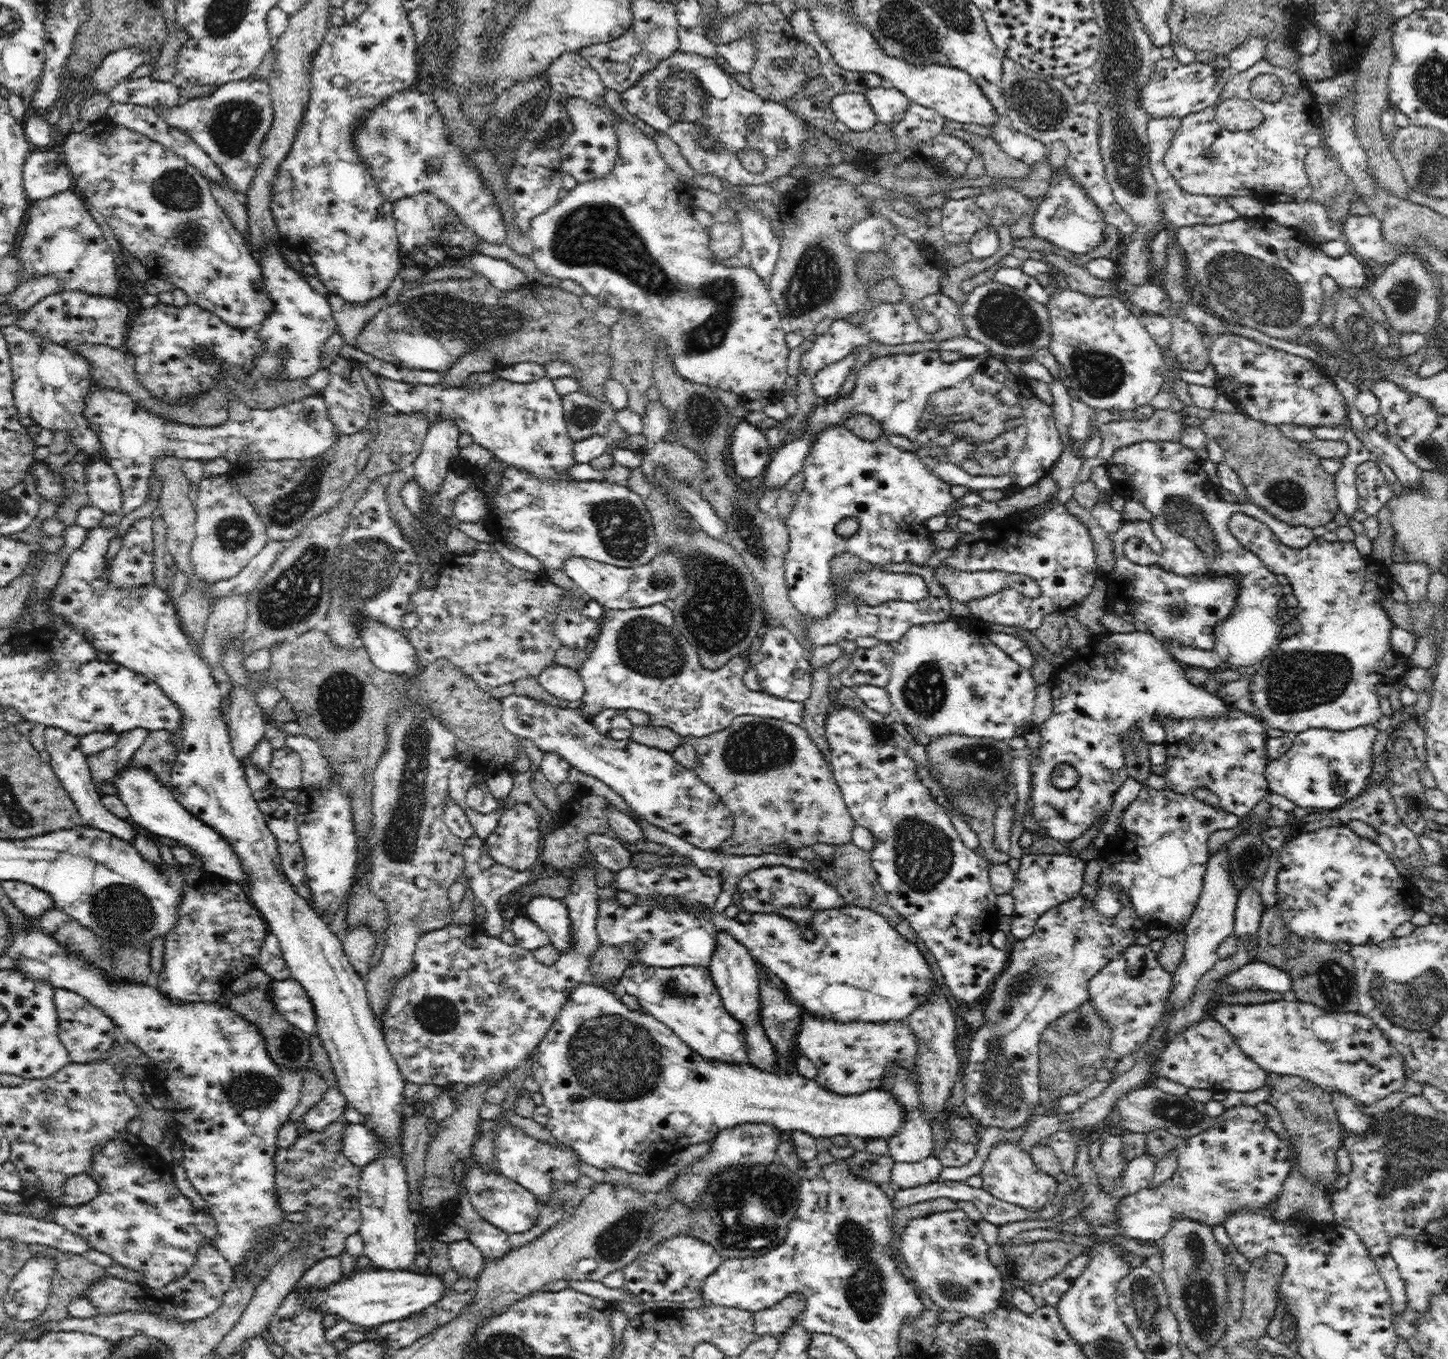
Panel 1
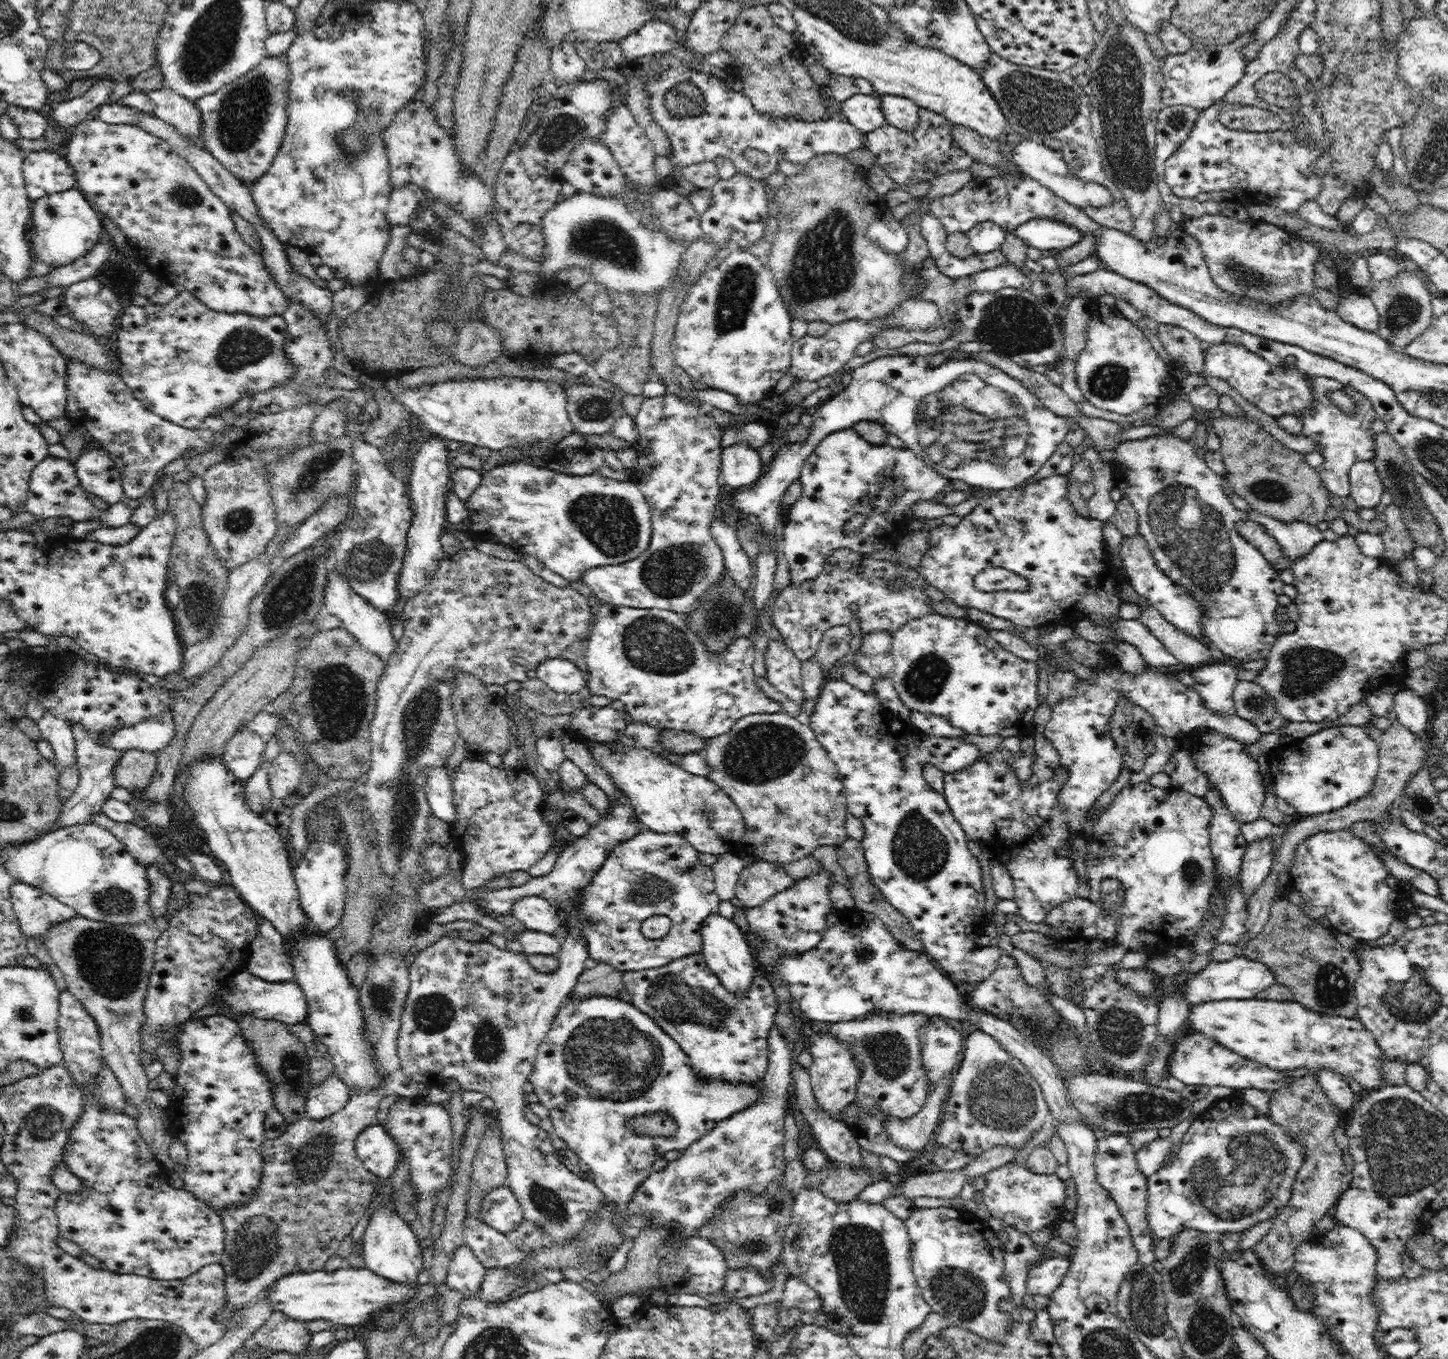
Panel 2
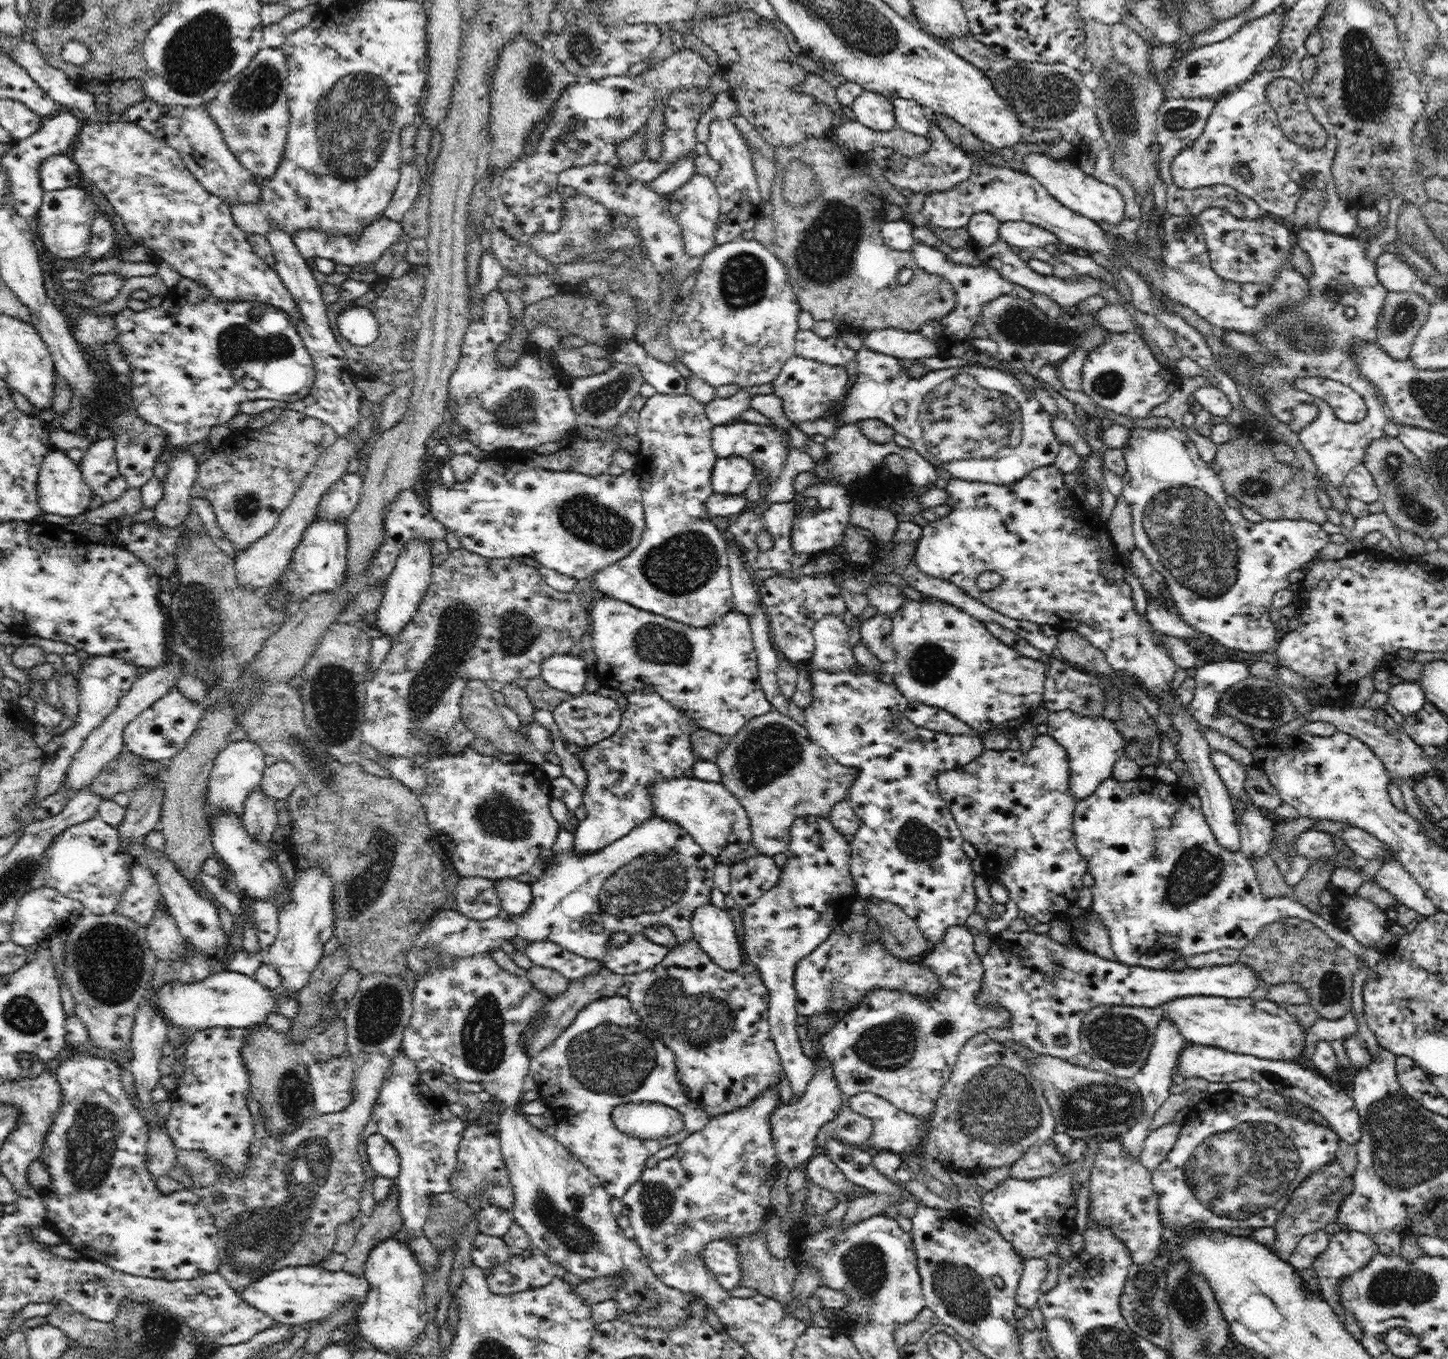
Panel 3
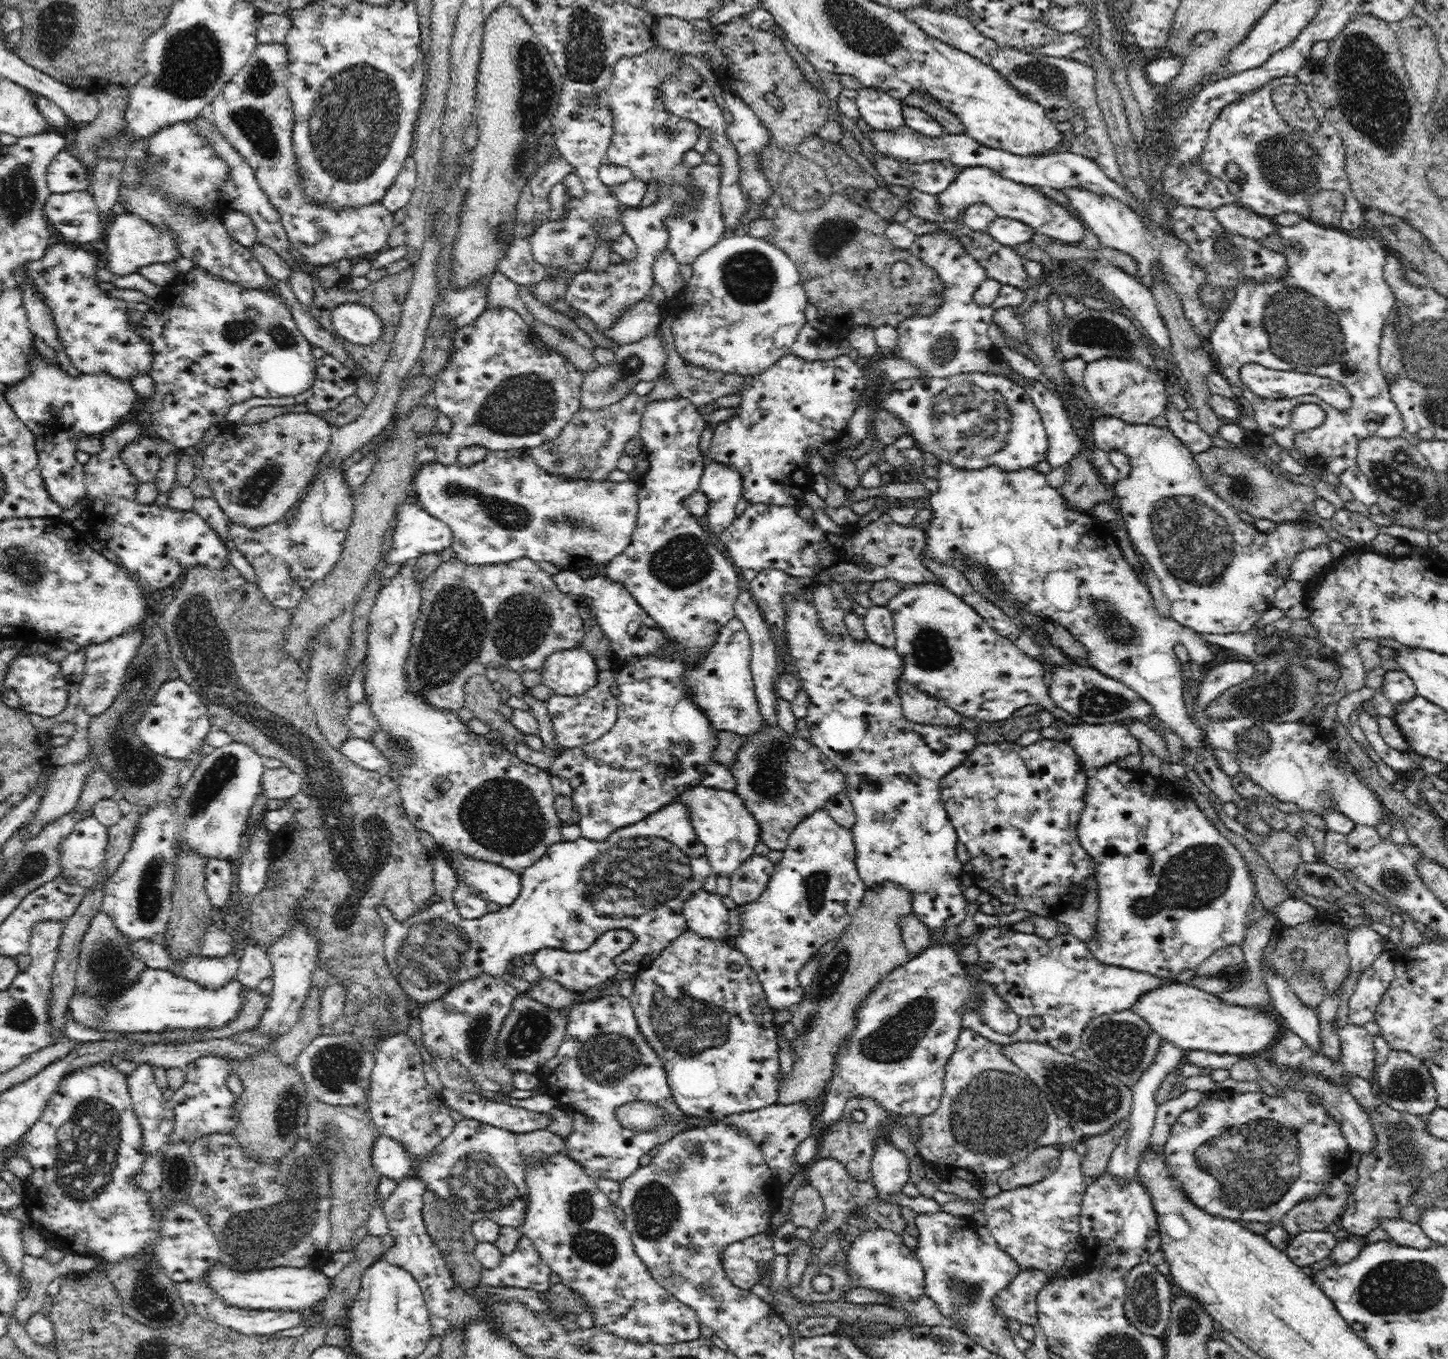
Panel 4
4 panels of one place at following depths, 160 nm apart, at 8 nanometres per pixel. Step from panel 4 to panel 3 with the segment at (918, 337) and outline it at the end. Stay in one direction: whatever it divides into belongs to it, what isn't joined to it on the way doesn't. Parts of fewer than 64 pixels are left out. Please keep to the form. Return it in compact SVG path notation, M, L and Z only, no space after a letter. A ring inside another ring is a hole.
M923 242L914 244L911 252L914 256L914 264L918 264L918 267L921 267L922 270L938 275L945 281L950 282L956 292L957 304L954 310L941 320L926 322L918 331L925 338L932 340L932 343L936 343L936 347L938 347L937 356L942 358L952 356L961 358L967 350L976 349L973 348L973 342L976 338L972 338L971 332L975 326L982 324L980 323L980 320L982 320L981 308L988 306L988 302L994 302L994 300L998 300L1006 294L1015 294L1023 300L1032 299L1033 293L1030 290L1002 278L994 268L950 263L944 253Z

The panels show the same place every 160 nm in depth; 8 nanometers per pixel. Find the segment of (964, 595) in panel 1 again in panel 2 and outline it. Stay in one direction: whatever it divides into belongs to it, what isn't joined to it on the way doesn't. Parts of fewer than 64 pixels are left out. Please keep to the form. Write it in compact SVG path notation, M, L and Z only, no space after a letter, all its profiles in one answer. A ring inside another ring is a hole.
M988 567L978 572L973 580L976 590L984 594L999 591L1028 590L1028 579L1002 567Z

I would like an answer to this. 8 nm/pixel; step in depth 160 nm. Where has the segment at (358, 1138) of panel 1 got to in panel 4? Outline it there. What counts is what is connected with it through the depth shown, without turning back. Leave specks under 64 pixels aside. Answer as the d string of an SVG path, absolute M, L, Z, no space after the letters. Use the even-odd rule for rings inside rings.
M464 1117L463 1120L455 1124L452 1132L434 1148L434 1154L430 1154L430 1156L413 1158L406 1152L401 1142L389 1136L380 1135L374 1141L371 1159L373 1167L381 1176L399 1181L412 1175L420 1175L420 1179L426 1181L428 1189L448 1201L448 1204L452 1205L452 1209L456 1210L458 1214L462 1214L464 1218L469 1218L473 1222L489 1218L489 1220L494 1220L494 1223L500 1227L512 1226L523 1233L524 1227L522 1227L522 1224L524 1224L526 1218L528 1192L525 1181L525 1164L523 1162L526 1159L532 1159L532 1161L538 1161L539 1163L543 1156L552 1156L556 1153L564 1153L569 1157L565 1140L547 1128L526 1132L526 1134L518 1134L476 1119Z

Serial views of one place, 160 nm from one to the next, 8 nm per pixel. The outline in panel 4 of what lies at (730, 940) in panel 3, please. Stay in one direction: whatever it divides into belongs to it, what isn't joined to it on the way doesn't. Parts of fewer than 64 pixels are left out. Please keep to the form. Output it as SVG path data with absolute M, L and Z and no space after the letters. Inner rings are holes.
M698 890L694 894L690 894L688 900L686 900L682 906L683 915L685 916L685 922L687 928L699 933L704 938L710 940L729 940L727 936L729 928L729 909L722 902L722 896L716 893L709 893L708 891Z

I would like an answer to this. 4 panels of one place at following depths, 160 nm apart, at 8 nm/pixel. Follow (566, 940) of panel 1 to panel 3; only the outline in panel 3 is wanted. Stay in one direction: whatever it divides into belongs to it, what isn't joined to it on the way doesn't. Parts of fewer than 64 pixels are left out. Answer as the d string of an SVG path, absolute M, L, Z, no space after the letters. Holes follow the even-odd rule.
M514 877L495 881L496 895L500 897L500 907L509 914L520 916L532 906L530 883L522 883Z

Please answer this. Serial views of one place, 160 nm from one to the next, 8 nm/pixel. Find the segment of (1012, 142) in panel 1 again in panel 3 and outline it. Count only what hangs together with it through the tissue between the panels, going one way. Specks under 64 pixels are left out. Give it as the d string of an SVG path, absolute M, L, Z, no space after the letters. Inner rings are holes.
M1029 153L1022 161L1025 172L1031 174L1047 191L1063 205L1074 212L1082 214L1099 224L1104 221L1110 224L1121 223L1125 212L1125 200L1122 193L1110 184L1086 174L1076 163L1066 159L1054 159L1047 153Z

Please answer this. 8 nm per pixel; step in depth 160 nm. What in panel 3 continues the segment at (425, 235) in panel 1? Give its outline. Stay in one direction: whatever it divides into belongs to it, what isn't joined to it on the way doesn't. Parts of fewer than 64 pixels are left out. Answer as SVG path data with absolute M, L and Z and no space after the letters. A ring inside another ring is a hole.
M414 162L401 164L400 178L396 190L385 208L384 216L386 218L400 223L406 211L410 210L414 198L418 196L420 181L420 173Z

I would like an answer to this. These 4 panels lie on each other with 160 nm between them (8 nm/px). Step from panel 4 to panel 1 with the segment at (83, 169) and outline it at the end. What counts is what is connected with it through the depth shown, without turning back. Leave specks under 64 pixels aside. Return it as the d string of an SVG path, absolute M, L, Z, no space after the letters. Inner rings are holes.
M57 147L33 148L25 159L23 185L31 202L50 198L57 192L64 192L74 186L71 170ZM50 161L57 162L57 170L48 169Z

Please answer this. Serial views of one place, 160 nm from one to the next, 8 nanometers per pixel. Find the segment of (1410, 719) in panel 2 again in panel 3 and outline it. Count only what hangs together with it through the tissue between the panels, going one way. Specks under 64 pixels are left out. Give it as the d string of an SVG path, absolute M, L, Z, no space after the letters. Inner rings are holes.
M1404 680L1401 683L1390 686L1387 693L1387 702L1405 717L1416 714L1426 701L1419 682Z

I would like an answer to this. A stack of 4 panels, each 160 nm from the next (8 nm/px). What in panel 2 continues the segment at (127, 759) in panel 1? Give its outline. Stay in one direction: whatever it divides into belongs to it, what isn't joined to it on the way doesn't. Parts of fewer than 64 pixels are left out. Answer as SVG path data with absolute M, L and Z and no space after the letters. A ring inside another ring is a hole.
M71 722L69 724L75 739L76 767L80 769L80 780L72 796L64 801L61 818L56 820L56 826L52 826L52 830L60 827L71 827L78 823L88 823L94 814L98 814L101 811L106 800L111 798L112 790L115 787L114 768L123 756L122 750L99 746L99 742L95 740L95 735L92 731L86 730L79 724L71 724Z

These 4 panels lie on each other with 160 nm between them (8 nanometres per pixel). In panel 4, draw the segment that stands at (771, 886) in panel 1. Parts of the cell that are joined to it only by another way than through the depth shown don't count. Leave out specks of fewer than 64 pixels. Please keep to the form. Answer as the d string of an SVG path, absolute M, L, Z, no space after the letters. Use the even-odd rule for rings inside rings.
M754 853L728 877L731 885L728 895L740 909L758 900L769 884L774 867L775 864L767 856Z

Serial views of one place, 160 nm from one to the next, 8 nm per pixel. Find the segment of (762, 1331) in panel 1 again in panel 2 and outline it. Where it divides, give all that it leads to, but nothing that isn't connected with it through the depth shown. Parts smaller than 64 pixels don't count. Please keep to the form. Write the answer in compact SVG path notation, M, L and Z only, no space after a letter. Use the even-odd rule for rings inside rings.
M788 1276L783 1297L777 1302L777 1312L786 1308L801 1308L801 1312L817 1311L822 1306L818 1293L797 1277Z

